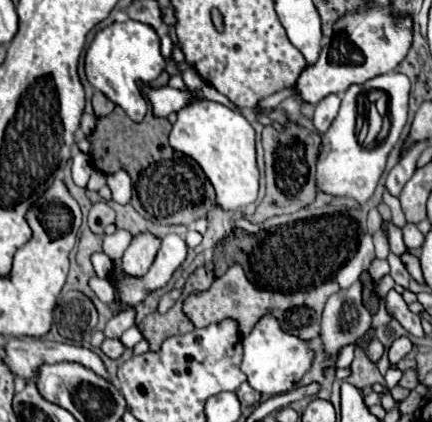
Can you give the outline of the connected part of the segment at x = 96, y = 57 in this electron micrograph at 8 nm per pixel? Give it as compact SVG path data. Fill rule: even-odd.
M127 19L123 23L111 23L97 31L85 53L85 77L87 81L99 89L105 97L109 97L115 105L125 109L125 113L133 121L143 121L147 113L147 99L143 95L143 85L155 81L165 69L167 61L161 55L159 35L151 25Z

